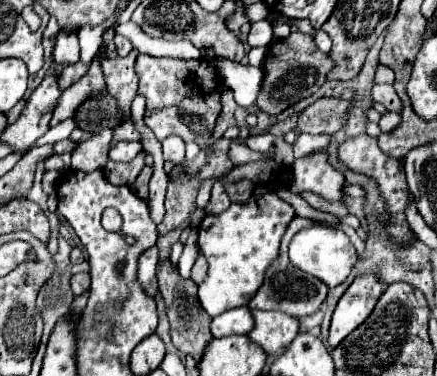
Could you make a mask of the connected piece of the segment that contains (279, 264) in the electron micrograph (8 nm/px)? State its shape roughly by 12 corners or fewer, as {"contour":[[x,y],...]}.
{"contour":[[295,217],[249,309],[313,315],[327,297],[323,281],[287,259],[291,237],[309,219]]}

